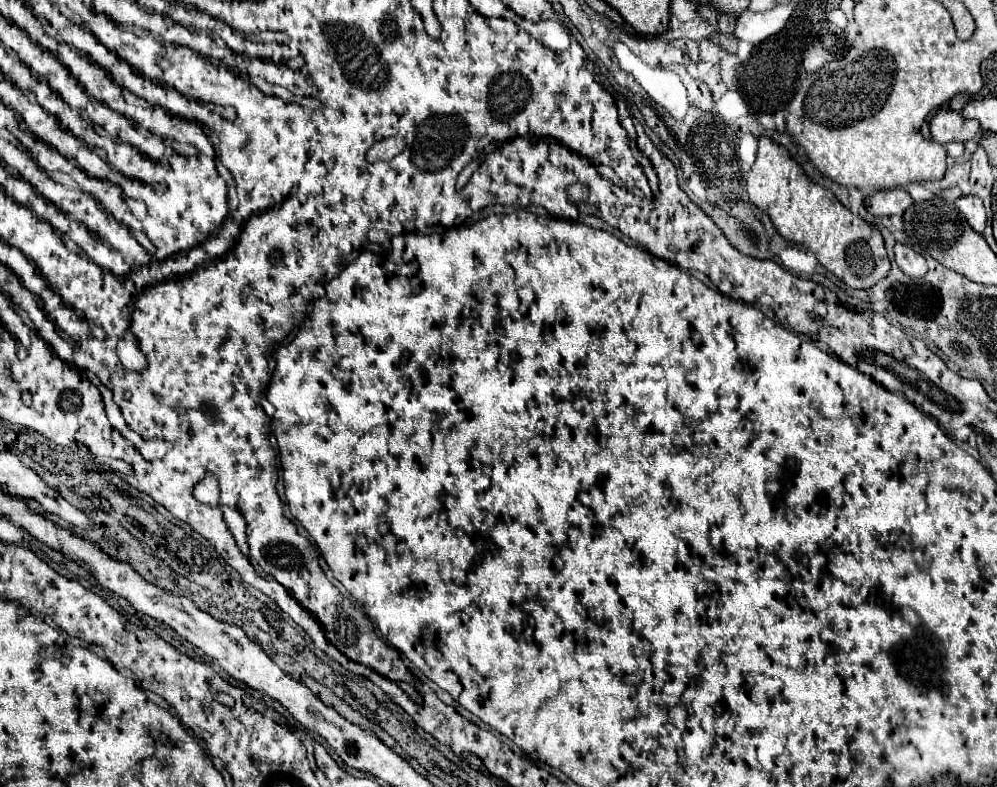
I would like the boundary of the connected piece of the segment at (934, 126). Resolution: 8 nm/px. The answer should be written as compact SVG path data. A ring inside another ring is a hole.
M941 109L931 119L931 141L935 143L951 143L951 141L969 141L975 139L979 133L979 121L975 119L963 119L957 111Z

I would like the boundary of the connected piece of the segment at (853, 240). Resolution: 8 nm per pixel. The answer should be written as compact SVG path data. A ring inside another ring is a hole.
M769 137L759 139L757 161L753 163L751 171L747 173L747 193L749 193L749 201L769 215L769 219L773 221L775 229L779 231L779 235L783 239L805 245L827 271L831 271L837 279L841 279L851 289L869 289L877 281L887 277L891 263L889 263L881 233L873 225L865 223L861 217L853 215L847 207L843 207L829 189L811 183L807 179L807 175L803 175L801 165L789 157L787 149L777 145Z

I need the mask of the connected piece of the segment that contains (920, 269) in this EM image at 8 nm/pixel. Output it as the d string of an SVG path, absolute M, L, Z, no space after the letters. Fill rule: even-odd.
M897 243L895 245L895 263L899 265L899 269L909 275L909 277L923 277L927 273L927 261L923 259L923 255L915 253L911 247Z

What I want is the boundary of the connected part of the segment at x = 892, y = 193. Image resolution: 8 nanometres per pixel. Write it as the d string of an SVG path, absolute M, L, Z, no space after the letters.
M901 187L893 189L879 189L873 195L865 197L865 209L875 217L891 217L891 215L903 215L907 207L911 207L913 201L909 193Z

